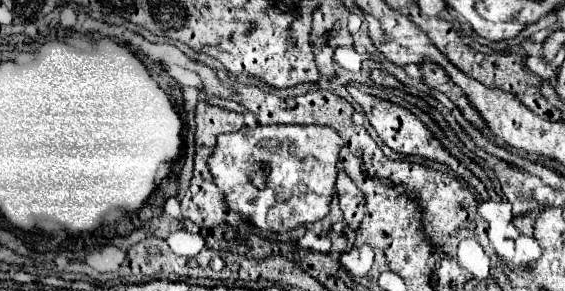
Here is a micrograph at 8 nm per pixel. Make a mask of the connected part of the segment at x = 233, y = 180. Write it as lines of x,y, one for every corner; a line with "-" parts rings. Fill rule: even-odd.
256,125
242,127
236,133
224,133
218,137
212,155
208,157
208,169
216,187
224,193
224,201
228,209
240,213
252,225
262,231
272,233
288,233
300,225
308,225
324,219
330,213
330,201
336,191
338,177
338,159
344,143
336,131
322,125
-
254,165
268,165
264,187
254,187
250,177
254,173

